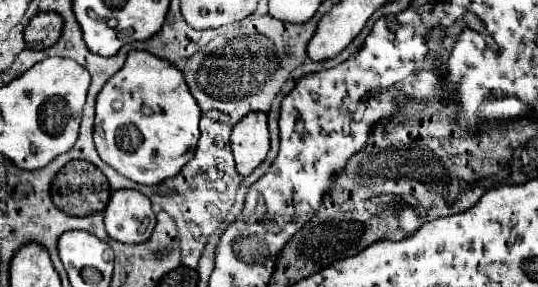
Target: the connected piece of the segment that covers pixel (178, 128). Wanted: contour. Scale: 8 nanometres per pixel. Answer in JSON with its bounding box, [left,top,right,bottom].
[94,50,200,186]

